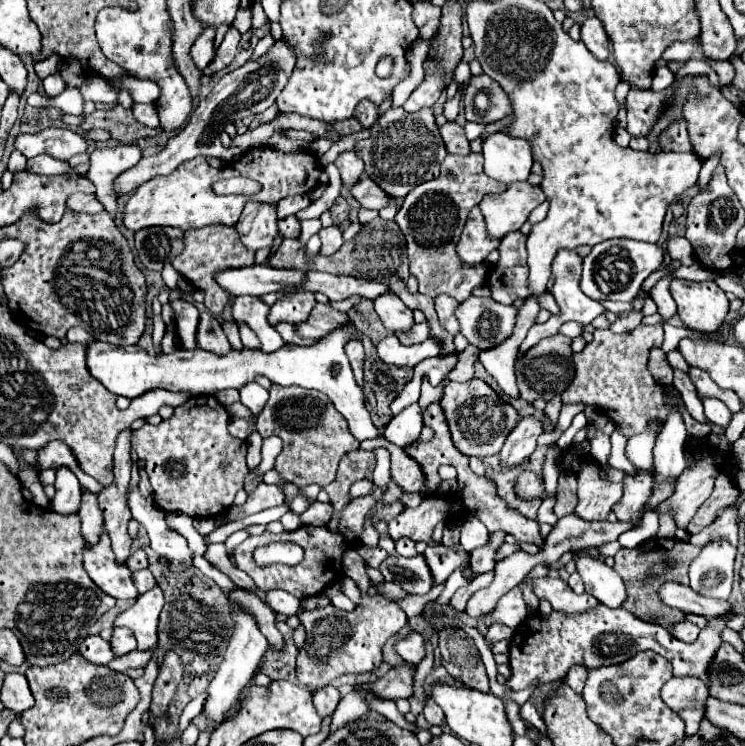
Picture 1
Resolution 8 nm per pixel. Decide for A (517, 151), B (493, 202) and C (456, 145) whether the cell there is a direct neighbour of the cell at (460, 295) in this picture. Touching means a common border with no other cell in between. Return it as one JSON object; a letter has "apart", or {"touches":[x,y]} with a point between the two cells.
{"A":{"touches":[489,175]},"B":{"touches":[493,192]},"C":{"touches":[459,154]}}

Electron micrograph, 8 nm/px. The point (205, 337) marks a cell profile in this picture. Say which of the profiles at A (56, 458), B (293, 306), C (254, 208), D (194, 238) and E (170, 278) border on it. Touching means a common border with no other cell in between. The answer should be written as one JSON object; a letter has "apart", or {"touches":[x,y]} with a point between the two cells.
{"A":"apart","B":"apart","C":"apart","D":{"touches":[213,314]},"E":"apart"}

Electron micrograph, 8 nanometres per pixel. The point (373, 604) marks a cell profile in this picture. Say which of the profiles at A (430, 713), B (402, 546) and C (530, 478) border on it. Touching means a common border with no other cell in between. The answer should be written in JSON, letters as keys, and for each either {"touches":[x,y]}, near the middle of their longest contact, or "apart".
{"A":"apart","B":"apart","C":"apart"}

